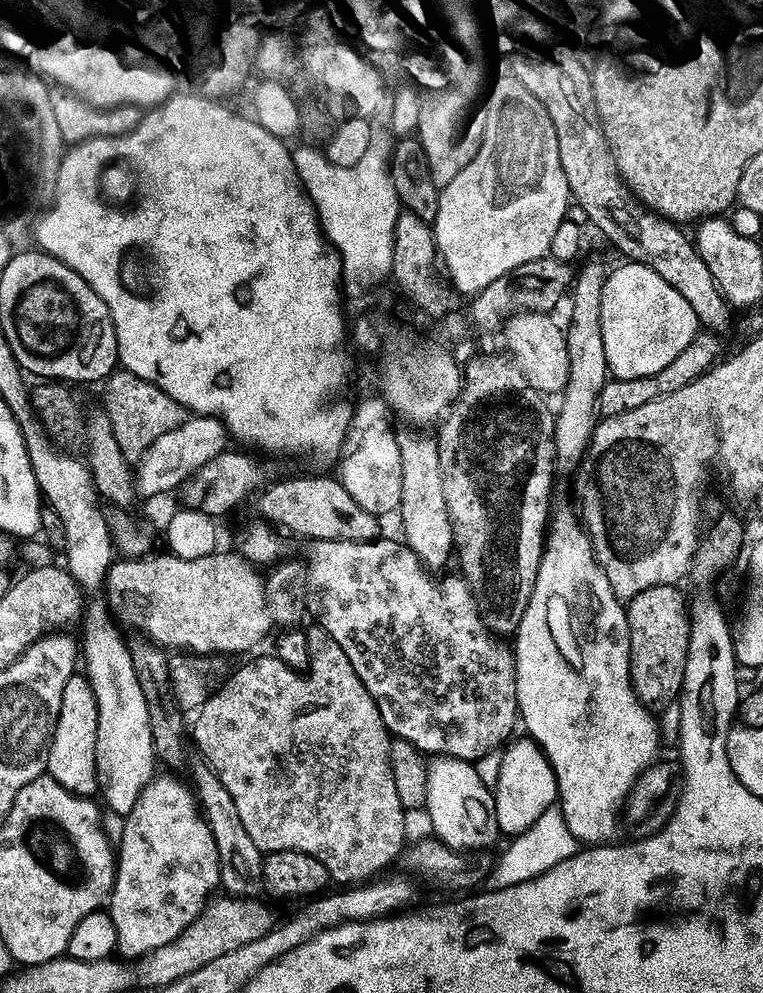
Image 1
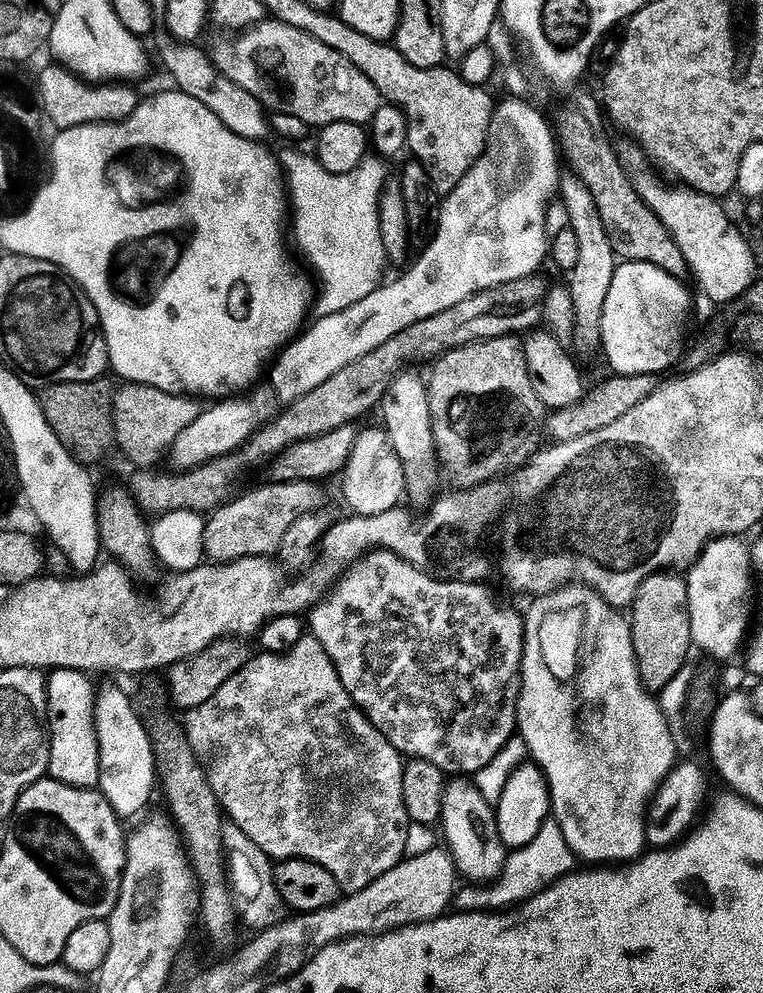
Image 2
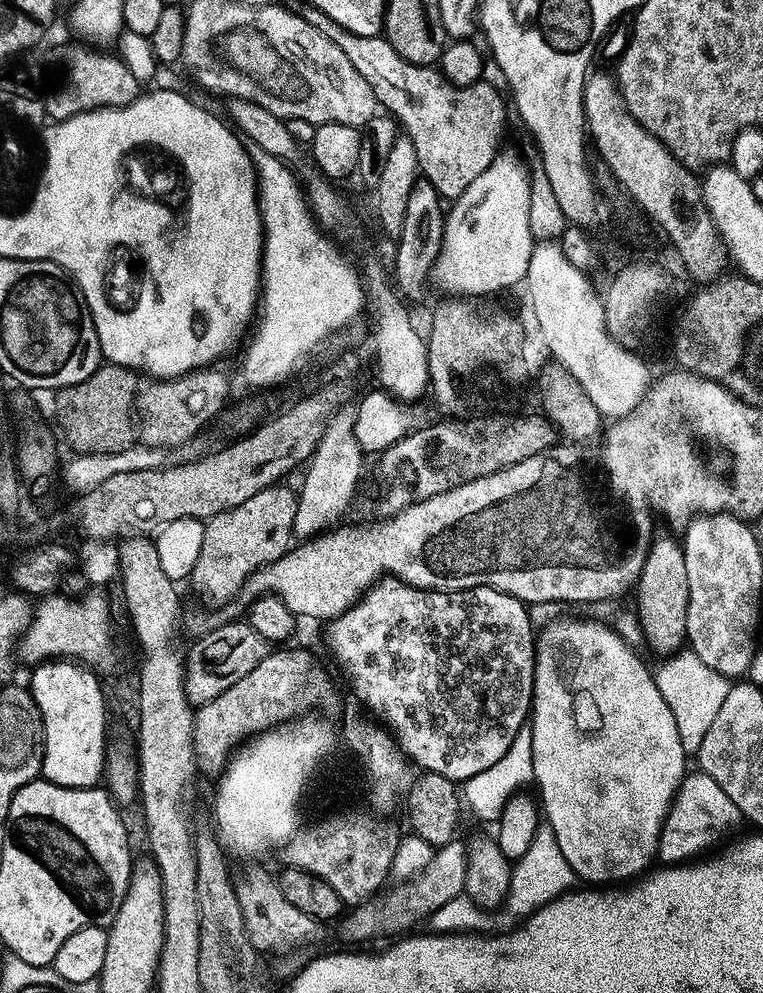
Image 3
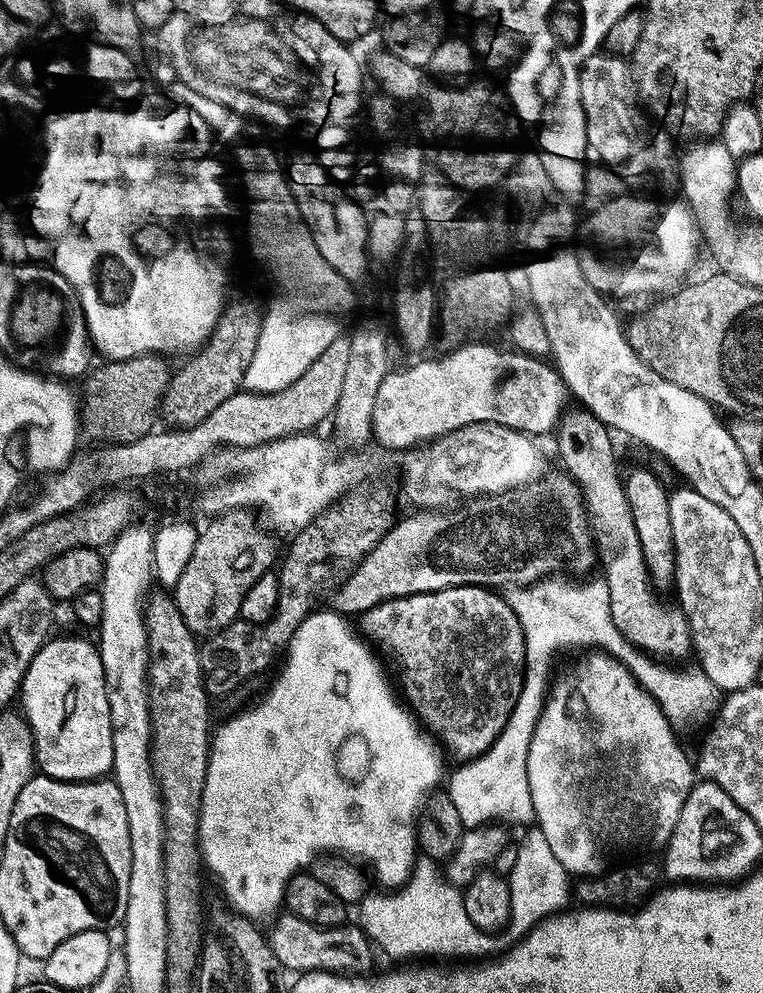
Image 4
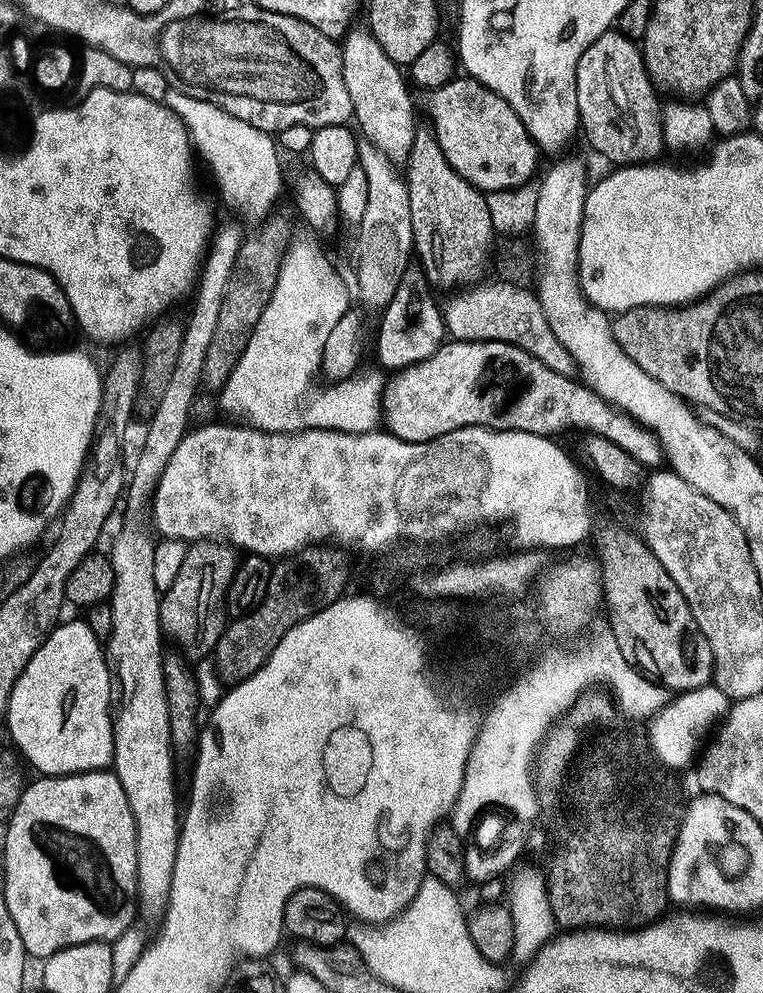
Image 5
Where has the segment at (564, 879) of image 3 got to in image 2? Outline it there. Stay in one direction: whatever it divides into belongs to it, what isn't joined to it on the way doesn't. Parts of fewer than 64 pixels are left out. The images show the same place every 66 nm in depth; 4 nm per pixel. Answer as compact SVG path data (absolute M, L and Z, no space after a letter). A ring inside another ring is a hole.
M549 816L539 826L536 836L530 842L509 853L499 877L486 885L461 885L454 897L455 907L459 911L477 912L502 910L517 905L565 873L573 871L576 866L574 863L576 857L566 844L561 827L558 826L555 817Z

